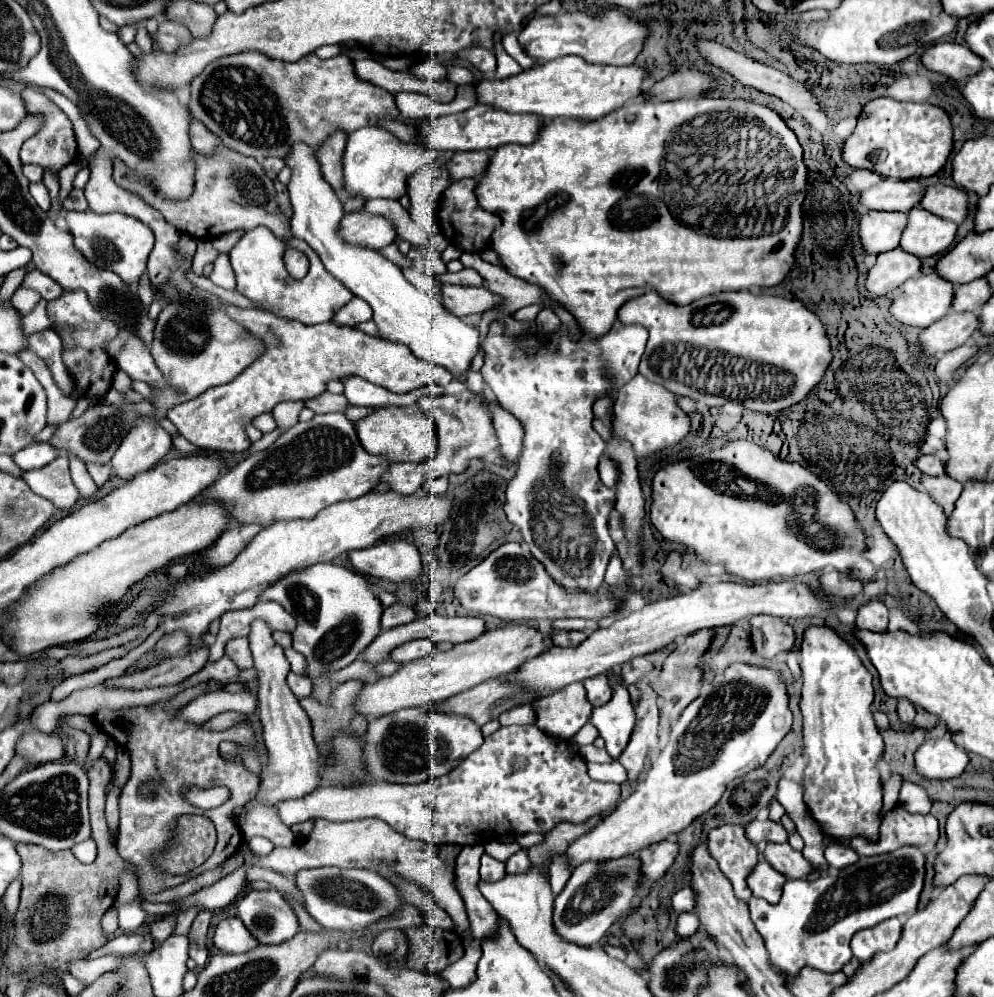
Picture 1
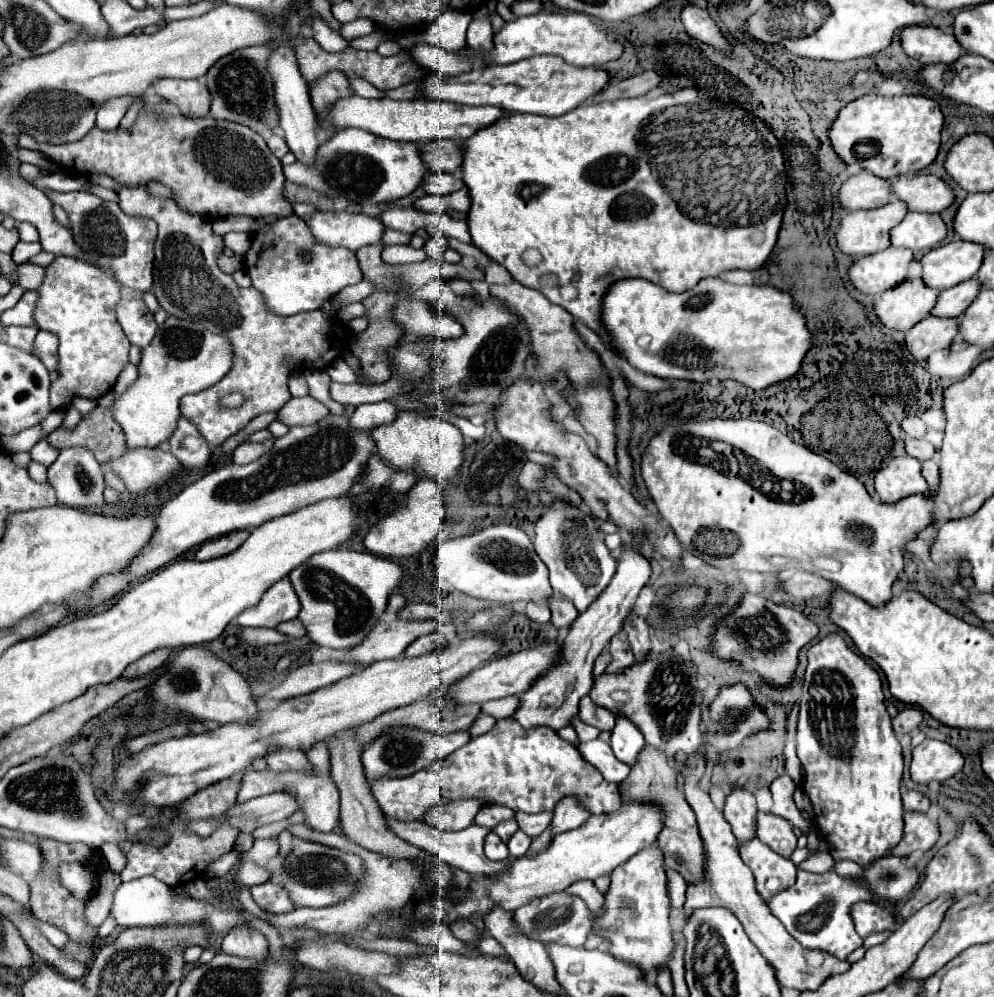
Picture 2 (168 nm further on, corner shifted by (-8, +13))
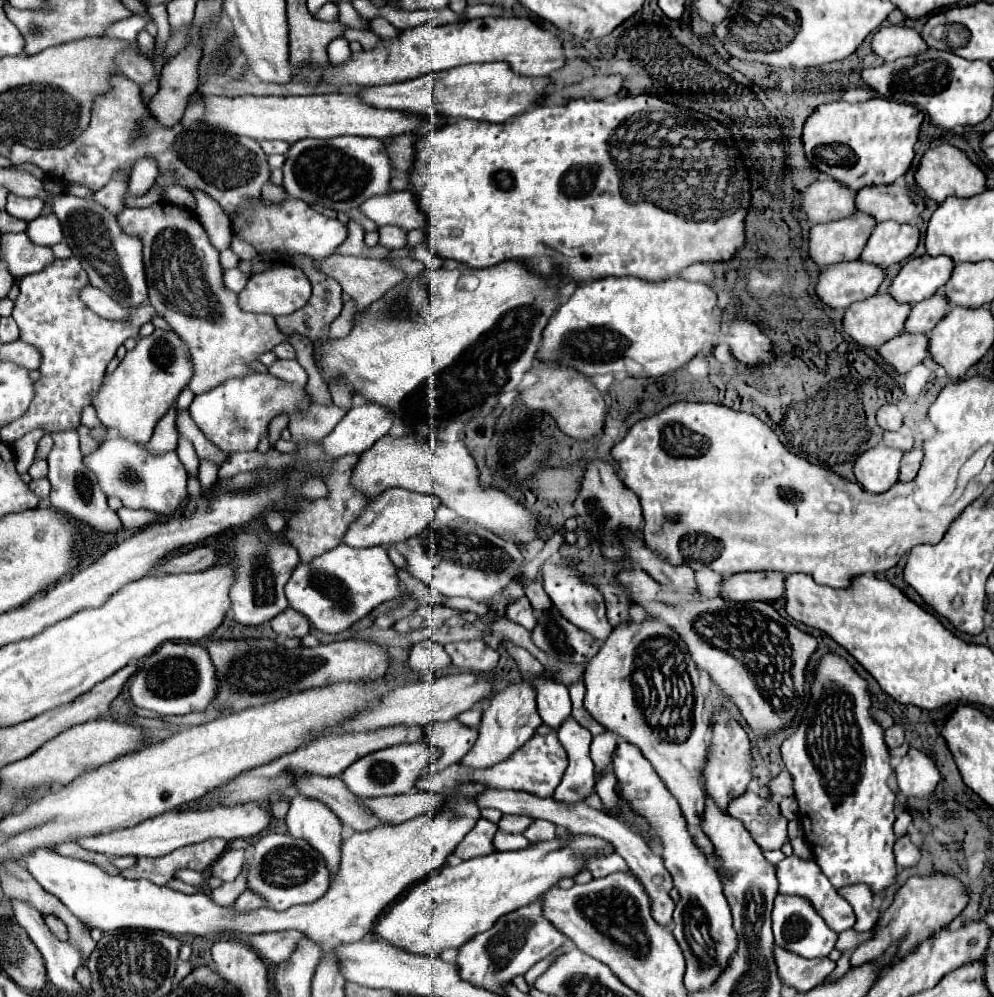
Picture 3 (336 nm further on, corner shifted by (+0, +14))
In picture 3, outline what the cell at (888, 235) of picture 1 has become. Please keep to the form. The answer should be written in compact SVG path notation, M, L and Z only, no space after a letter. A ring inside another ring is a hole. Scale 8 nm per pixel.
M855 212L837 222L817 224L811 228L809 254L819 266L859 260L873 228L875 222L865 212Z

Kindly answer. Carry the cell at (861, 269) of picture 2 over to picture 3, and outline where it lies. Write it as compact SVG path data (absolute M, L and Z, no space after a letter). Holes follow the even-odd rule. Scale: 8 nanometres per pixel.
M841 262L821 270L815 292L825 306L845 310L849 304L877 294L885 276L885 268L877 264Z

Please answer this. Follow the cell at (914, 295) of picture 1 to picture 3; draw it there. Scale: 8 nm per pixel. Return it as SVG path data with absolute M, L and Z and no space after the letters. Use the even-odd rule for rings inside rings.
M875 294L845 310L843 332L859 346L877 348L905 330L909 310L909 304L897 302L891 294Z

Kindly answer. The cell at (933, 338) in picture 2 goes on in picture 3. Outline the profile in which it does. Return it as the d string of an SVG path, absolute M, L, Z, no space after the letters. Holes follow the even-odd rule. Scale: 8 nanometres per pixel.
M903 332L879 348L883 360L895 366L897 372L909 372L915 364L929 356L929 336Z

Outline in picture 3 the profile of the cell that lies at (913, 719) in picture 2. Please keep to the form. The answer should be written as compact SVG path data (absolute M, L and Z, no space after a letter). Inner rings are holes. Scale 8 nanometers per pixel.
M893 724L891 728L885 730L885 742L887 742L889 750L901 746L903 740L905 740L905 726L903 724Z

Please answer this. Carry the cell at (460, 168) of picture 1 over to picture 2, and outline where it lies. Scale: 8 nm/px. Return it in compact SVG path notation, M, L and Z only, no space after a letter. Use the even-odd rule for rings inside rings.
M437 139L419 145L419 153L429 171L433 173L455 173L463 159L459 145L449 139Z

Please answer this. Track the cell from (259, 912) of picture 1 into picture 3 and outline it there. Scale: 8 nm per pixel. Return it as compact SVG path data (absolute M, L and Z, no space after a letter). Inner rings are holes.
M245 890L237 900L235 900L237 908L239 910L253 910L253 908L261 908L261 906L267 906L267 900L263 900L259 894L255 894L253 890Z

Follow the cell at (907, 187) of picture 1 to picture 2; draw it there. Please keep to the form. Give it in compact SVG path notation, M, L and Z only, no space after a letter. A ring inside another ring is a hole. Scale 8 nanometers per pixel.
M869 171L849 177L839 189L839 207L845 211L877 209L889 203L889 199L889 181L879 179Z

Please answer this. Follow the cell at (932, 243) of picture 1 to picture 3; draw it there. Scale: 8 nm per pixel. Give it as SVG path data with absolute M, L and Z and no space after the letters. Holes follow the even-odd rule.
M879 222L861 254L861 260L891 266L909 258L921 240L919 226L899 222Z

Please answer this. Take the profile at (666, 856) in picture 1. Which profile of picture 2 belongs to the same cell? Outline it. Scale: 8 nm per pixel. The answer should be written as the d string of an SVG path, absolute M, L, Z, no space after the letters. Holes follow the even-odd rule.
M651 845L613 869L603 911L593 917L593 931L609 943L609 953L615 959L637 965L647 981L655 981L659 969L667 967L675 951L669 911L663 855L657 851L657 845Z

